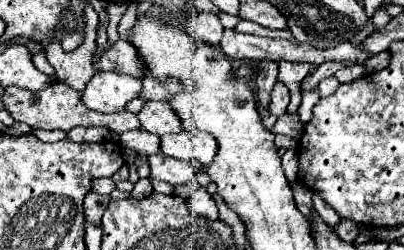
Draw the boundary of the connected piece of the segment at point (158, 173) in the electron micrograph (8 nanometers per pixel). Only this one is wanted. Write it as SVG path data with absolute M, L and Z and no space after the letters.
M154 154L148 160L150 160L150 178L168 182L172 186L188 184L202 168L198 162L186 162L186 160L170 158L166 154Z

